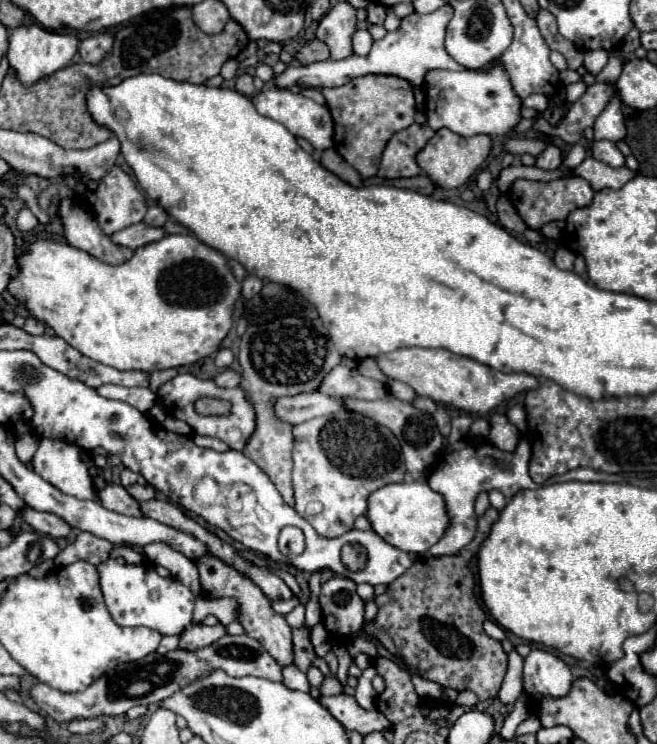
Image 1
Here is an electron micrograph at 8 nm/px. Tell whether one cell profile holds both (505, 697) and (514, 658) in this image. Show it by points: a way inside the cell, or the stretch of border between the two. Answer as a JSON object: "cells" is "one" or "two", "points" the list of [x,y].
{"cells":"one","points":[[510,678]]}

